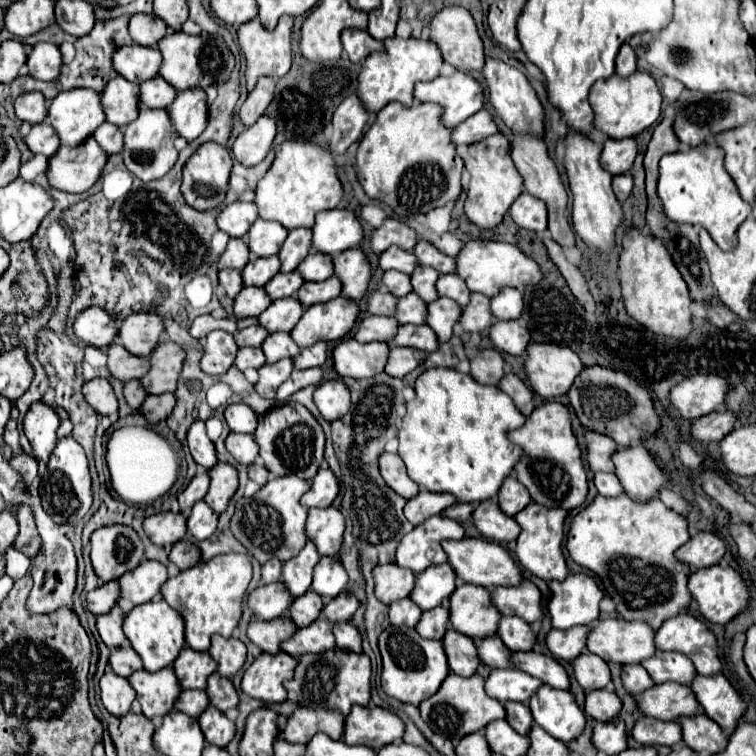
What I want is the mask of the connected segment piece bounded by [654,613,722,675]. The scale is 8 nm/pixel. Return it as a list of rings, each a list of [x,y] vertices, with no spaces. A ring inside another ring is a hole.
[[[680,613],[662,623],[654,635],[656,647],[664,651],[684,653],[700,675],[720,673],[720,661],[716,655],[716,637],[696,617]]]

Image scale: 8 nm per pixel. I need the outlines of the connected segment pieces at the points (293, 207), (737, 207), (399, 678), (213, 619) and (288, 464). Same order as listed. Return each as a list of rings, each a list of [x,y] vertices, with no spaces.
[[[286,141],[278,147],[274,163],[258,181],[254,203],[258,215],[266,221],[278,221],[288,231],[300,227],[314,227],[314,217],[320,211],[334,209],[342,199],[342,187],[336,177],[334,157],[316,145],[302,141]]]
[[[702,143],[690,151],[678,151],[660,159],[658,197],[672,221],[702,225],[714,243],[728,251],[736,245],[736,229],[750,215],[752,207],[740,197],[732,177],[724,169],[724,151],[716,143]]]
[[[390,625],[388,629],[384,629],[380,633],[378,647],[380,647],[380,655],[382,655],[382,681],[380,681],[382,691],[388,697],[394,697],[402,703],[420,705],[420,701],[432,697],[440,689],[442,681],[450,673],[442,643],[422,639],[410,627],[404,627],[404,625],[392,627]]]
[[[224,553],[186,571],[180,571],[176,577],[170,577],[162,585],[162,599],[184,619],[184,639],[188,647],[196,651],[206,651],[212,635],[218,633],[226,639],[232,635],[242,615],[242,599],[246,595],[250,579],[252,565],[248,557],[242,553]]]
[[[284,403],[268,413],[264,413],[258,421],[258,429],[252,433],[258,447],[264,467],[270,475],[296,475],[300,479],[312,479],[324,461],[324,431],[320,423],[310,415],[310,411],[296,403]]]

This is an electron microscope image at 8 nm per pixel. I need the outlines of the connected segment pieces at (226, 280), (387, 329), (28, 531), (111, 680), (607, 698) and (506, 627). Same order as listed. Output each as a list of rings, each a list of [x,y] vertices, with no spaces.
[[[224,269],[218,273],[218,281],[220,281],[220,287],[224,287],[226,295],[228,297],[236,297],[242,289],[242,277],[240,277],[240,271],[232,271],[232,269]]]
[[[366,315],[360,325],[356,327],[354,339],[360,343],[370,341],[388,341],[392,333],[396,333],[398,323],[392,321],[392,317],[380,317],[380,315]]]
[[[24,505],[18,507],[16,521],[18,521],[20,533],[18,533],[18,537],[16,537],[16,541],[14,541],[12,547],[32,559],[38,553],[38,549],[40,549],[40,535],[36,533],[36,523],[34,523],[32,511],[26,509]]]
[[[112,671],[104,673],[104,677],[100,679],[100,699],[110,715],[120,717],[120,715],[128,713],[134,697],[136,697],[136,693],[130,687],[128,679],[124,679]]]
[[[606,689],[590,691],[584,701],[584,713],[592,717],[594,721],[612,721],[618,715],[620,707],[622,703],[616,697],[616,693],[606,691]]]
[[[502,617],[496,633],[510,651],[532,651],[536,643],[536,633],[520,617]]]

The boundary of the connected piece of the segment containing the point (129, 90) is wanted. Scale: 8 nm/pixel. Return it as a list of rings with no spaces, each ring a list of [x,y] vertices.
[[[116,77],[106,83],[104,91],[100,93],[102,109],[106,113],[106,121],[124,127],[136,119],[138,113],[138,97],[136,97],[136,83],[126,81],[124,77]]]

